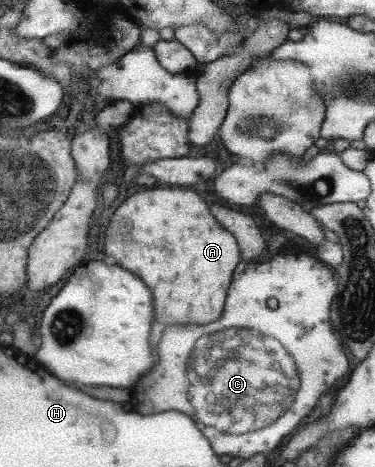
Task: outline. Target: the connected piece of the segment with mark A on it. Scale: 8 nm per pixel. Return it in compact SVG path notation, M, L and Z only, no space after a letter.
M178 187L152 188L132 194L114 210L106 230L110 232L104 234L104 254L112 256L120 268L136 272L136 276L140 276L140 280L144 280L144 284L152 288L152 296L156 296L156 322L203 325L222 315L232 270L240 262L240 250L236 248L236 242L230 232L226 232L212 218L206 208L206 202L202 202L194 191Z

